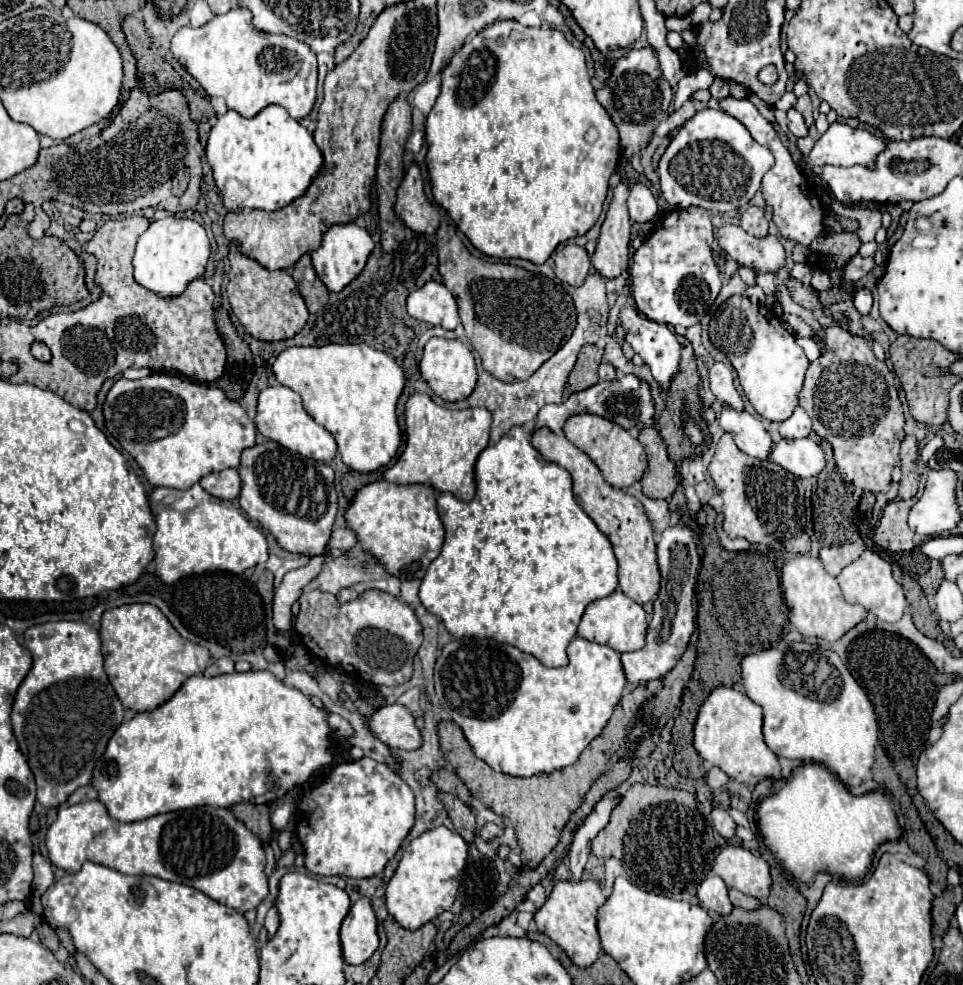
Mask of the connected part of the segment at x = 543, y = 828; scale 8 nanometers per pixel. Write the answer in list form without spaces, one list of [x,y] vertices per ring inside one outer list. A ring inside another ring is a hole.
[[[639,685],[633,689],[629,695],[623,695],[621,701],[617,703],[609,723],[603,727],[601,735],[589,743],[589,747],[581,753],[581,759],[573,763],[573,767],[565,767],[561,771],[553,771],[549,775],[535,775],[535,777],[511,777],[493,771],[485,761],[475,757],[473,749],[465,741],[463,731],[453,723],[453,721],[439,721],[439,745],[445,751],[449,763],[455,767],[455,773],[459,779],[467,785],[473,797],[477,797],[485,807],[489,807],[493,813],[503,815],[511,821],[517,833],[517,841],[521,847],[521,861],[525,867],[533,869],[537,867],[545,855],[551,853],[551,849],[557,845],[561,829],[569,821],[573,807],[577,809],[581,805],[583,795],[589,791],[591,783],[605,771],[607,761],[611,759],[617,749],[623,747],[625,737],[633,731],[635,719],[639,719],[639,707],[643,701],[651,697],[651,693]]]

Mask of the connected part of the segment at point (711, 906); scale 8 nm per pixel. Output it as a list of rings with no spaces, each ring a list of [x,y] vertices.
[[[709,875],[697,889],[697,897],[701,901],[701,905],[709,911],[715,911],[719,915],[727,915],[731,913],[733,905],[727,897],[727,887],[723,883],[721,877],[717,875]]]

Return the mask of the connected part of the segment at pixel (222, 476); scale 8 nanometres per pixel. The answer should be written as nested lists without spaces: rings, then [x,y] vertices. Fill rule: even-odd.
[[[223,469],[223,471],[209,473],[199,481],[199,485],[205,491],[209,491],[213,497],[229,499],[229,501],[237,499],[241,491],[241,479],[239,479],[237,469]]]

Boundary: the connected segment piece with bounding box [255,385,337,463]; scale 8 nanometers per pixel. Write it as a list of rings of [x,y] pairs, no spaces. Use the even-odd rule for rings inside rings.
[[[277,385],[277,387],[267,387],[261,391],[259,401],[257,401],[257,417],[255,417],[255,425],[259,429],[261,435],[265,435],[271,441],[281,443],[285,449],[299,453],[303,457],[311,457],[315,461],[333,461],[335,453],[337,453],[337,443],[333,439],[333,435],[317,425],[307,411],[301,405],[301,397],[297,393],[293,393],[289,387],[285,385]]]

